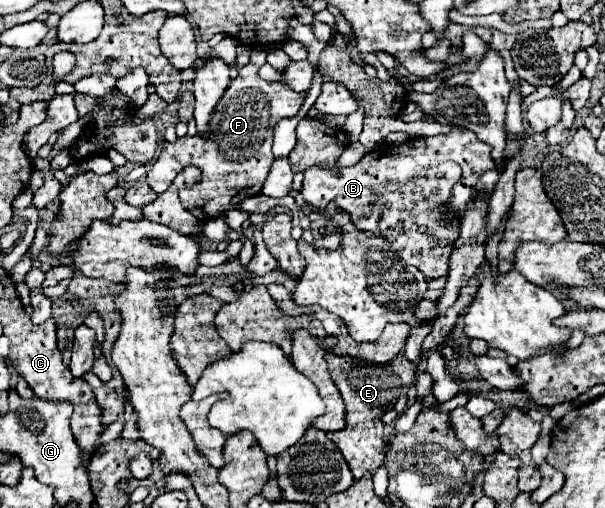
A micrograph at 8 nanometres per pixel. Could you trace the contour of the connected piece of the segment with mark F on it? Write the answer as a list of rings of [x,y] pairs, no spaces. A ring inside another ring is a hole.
[[[251,63],[241,67],[237,79],[231,81],[225,97],[221,97],[217,113],[213,113],[211,135],[181,137],[177,143],[163,143],[159,159],[145,175],[147,185],[155,193],[163,193],[173,183],[177,173],[189,165],[195,165],[201,169],[201,185],[187,187],[189,197],[179,197],[181,203],[189,209],[197,209],[191,213],[199,213],[197,217],[203,219],[215,219],[229,209],[237,209],[241,201],[261,191],[273,165],[273,127],[285,117],[295,117],[303,105],[303,97],[303,93],[295,93],[285,83],[263,81],[257,75],[257,67]]]

